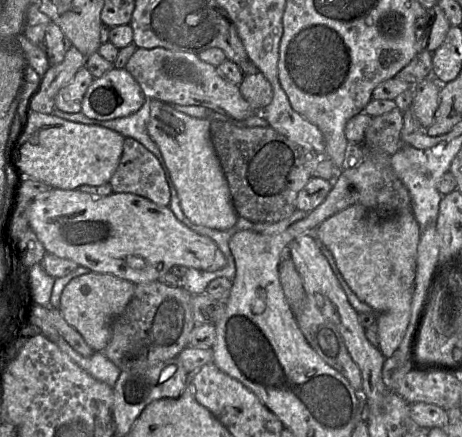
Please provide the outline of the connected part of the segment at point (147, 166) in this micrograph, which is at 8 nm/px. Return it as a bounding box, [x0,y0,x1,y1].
[109,137,170,207]

